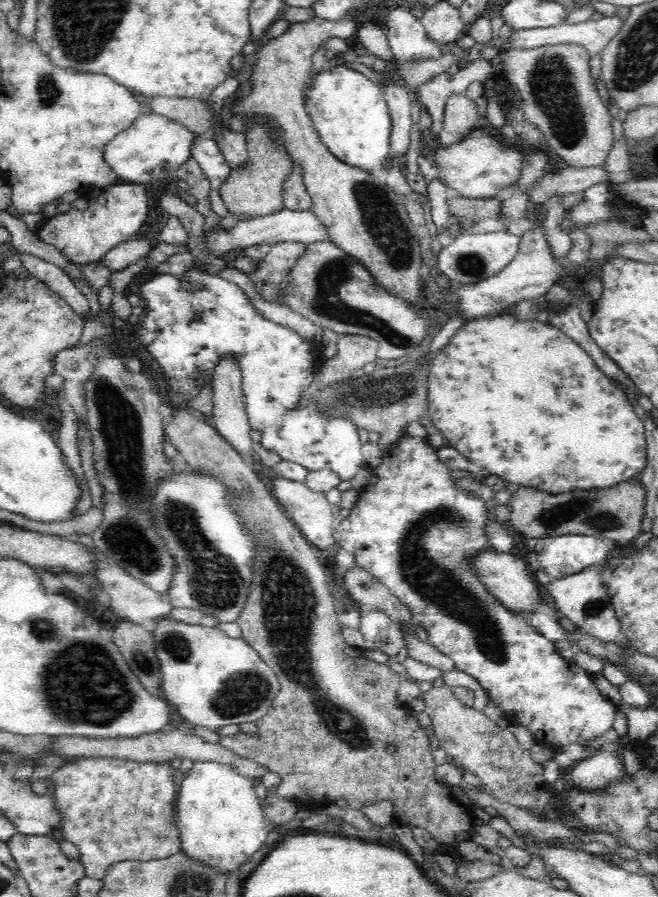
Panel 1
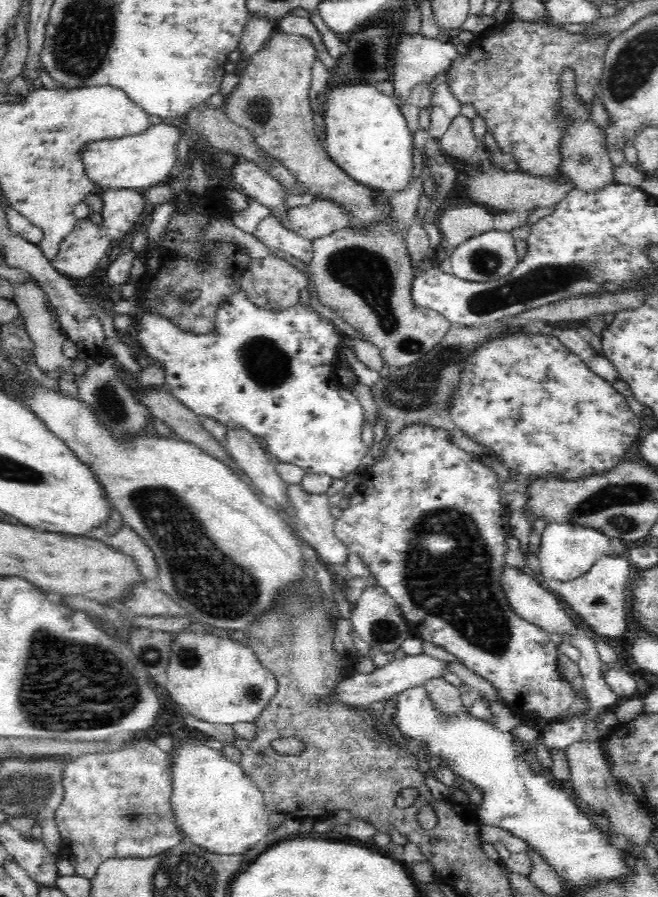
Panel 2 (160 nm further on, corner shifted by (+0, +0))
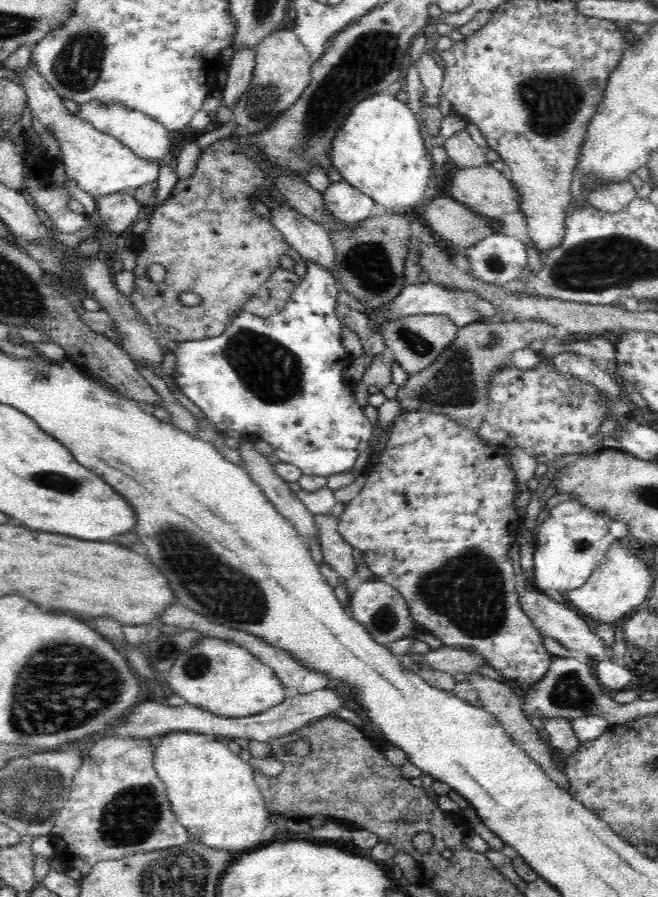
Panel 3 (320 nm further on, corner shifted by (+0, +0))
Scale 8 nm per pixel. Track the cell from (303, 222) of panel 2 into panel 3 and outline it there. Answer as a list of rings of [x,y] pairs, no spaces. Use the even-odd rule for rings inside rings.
[[[344,179],[329,184],[323,192],[324,207],[336,221],[356,224],[370,218],[375,202]]]

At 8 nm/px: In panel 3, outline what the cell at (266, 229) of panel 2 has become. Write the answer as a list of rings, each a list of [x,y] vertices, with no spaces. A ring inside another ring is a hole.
[[[306,260],[307,273],[301,278],[301,283],[294,289],[293,296],[285,304],[280,312],[272,316],[254,316],[247,310],[238,310],[232,314],[232,322],[220,336],[208,337],[202,340],[180,341],[180,344],[173,346],[172,351],[176,353],[176,368],[174,368],[173,380],[178,384],[181,391],[200,408],[206,418],[214,424],[223,435],[232,436],[236,440],[268,442],[273,449],[272,454],[278,457],[279,462],[292,463],[308,476],[330,476],[350,472],[358,460],[358,456],[368,448],[370,436],[372,436],[373,424],[368,420],[363,408],[358,405],[352,385],[346,383],[344,370],[348,368],[348,362],[353,356],[346,352],[342,345],[340,335],[341,322],[336,315],[337,295],[336,279],[328,271],[320,268],[315,262]]]

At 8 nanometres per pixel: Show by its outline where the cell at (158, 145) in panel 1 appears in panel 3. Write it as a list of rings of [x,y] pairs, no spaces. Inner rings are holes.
[[[31,63],[26,70],[19,69],[15,72],[27,95],[27,119],[34,117],[42,122],[58,140],[62,153],[58,160],[64,165],[67,178],[75,180],[87,192],[90,203],[99,197],[124,193],[126,188],[140,188],[157,180],[160,170],[158,161],[154,163],[136,156],[132,149],[124,146],[117,138],[96,130],[88,121],[78,119],[74,113],[70,113],[62,103],[63,98]]]

